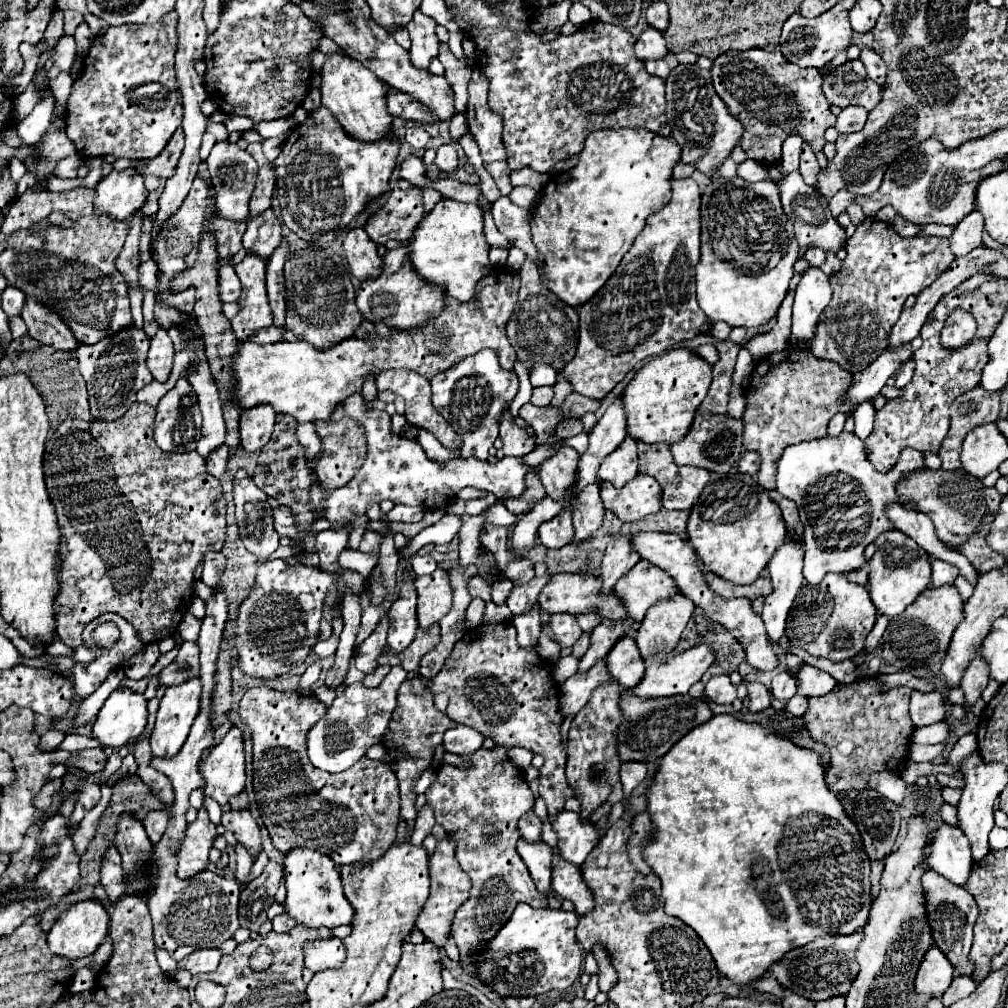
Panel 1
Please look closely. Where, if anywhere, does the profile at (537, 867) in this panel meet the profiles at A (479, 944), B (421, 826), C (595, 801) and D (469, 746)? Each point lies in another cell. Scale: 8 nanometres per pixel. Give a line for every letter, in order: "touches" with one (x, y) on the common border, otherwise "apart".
A: touches (527, 868)
B: apart
C: apart
D: apart

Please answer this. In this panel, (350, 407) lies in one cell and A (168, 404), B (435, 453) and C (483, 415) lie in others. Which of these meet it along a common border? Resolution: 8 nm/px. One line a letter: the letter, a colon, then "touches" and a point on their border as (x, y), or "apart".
A: apart
B: touches (433, 459)
C: touches (475, 458)

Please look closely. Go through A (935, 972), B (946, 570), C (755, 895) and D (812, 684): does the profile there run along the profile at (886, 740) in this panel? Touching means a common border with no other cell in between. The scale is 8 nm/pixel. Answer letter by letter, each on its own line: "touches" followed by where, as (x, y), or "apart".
A: apart
B: apart
C: touches (827, 785)
D: touches (822, 695)

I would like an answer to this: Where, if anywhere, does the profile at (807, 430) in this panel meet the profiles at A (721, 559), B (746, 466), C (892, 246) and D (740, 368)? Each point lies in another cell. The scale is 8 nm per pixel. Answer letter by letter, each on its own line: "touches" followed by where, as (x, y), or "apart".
A: touches (761, 484)
B: touches (758, 457)
C: touches (829, 360)
D: touches (751, 372)

